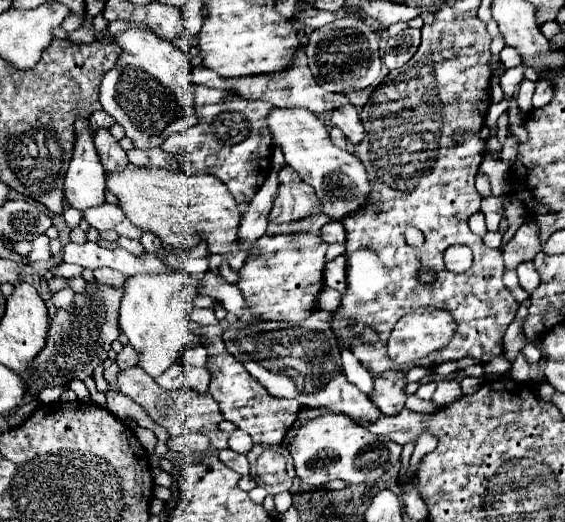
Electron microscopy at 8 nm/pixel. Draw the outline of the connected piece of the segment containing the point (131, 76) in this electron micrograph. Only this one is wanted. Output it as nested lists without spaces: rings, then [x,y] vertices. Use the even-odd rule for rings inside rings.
[[[130,27],[114,35],[114,43],[122,49],[112,71],[100,85],[100,103],[132,139],[134,147],[160,147],[166,137],[180,133],[196,123],[194,113],[194,83],[188,77],[192,63],[182,49],[160,39],[150,29]]]

